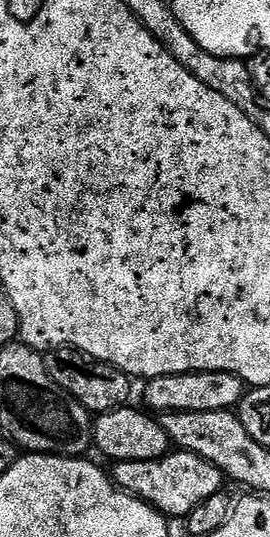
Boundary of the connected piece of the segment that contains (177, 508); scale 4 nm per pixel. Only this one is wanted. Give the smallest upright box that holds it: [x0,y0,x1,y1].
[109,450,225,518]

